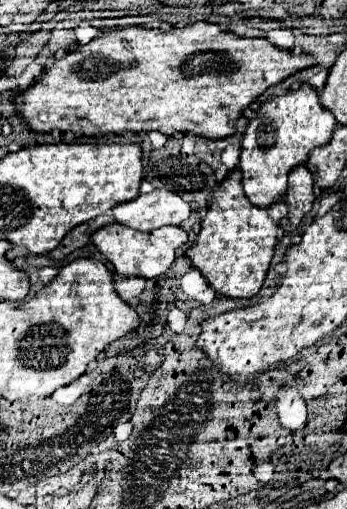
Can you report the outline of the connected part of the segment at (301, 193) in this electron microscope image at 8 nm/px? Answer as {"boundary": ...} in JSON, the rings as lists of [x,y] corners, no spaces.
{"boundary":[[[300,165],[296,167],[290,177],[288,177],[288,193],[286,193],[286,203],[290,213],[280,221],[280,227],[286,233],[292,233],[298,229],[298,225],[302,223],[304,215],[312,209],[314,205],[314,181],[310,171]]]}

